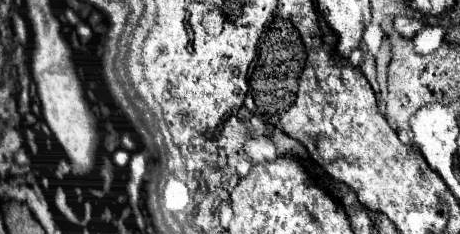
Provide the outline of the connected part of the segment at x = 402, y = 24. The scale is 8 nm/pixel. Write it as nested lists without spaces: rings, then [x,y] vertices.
[[[400,17],[396,23],[394,23],[394,29],[400,31],[400,35],[404,39],[410,39],[416,31],[420,31],[424,27],[424,23],[416,21],[416,19],[408,19],[408,17]]]

